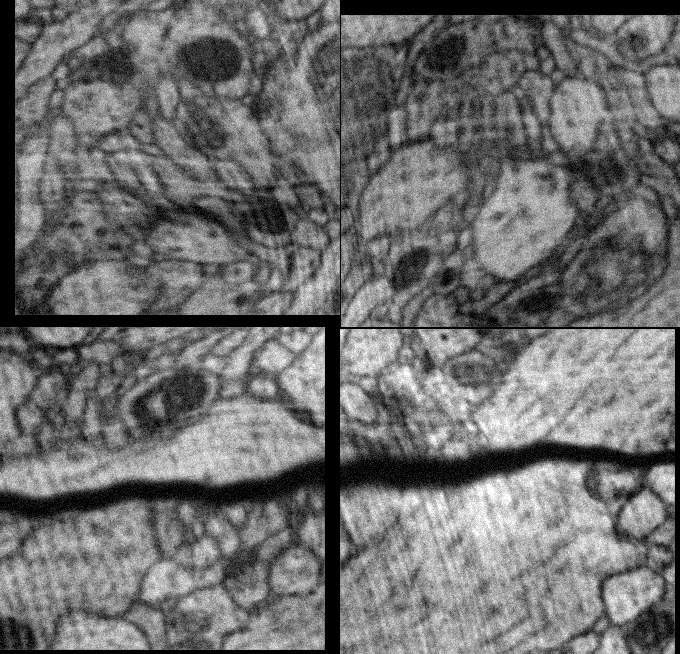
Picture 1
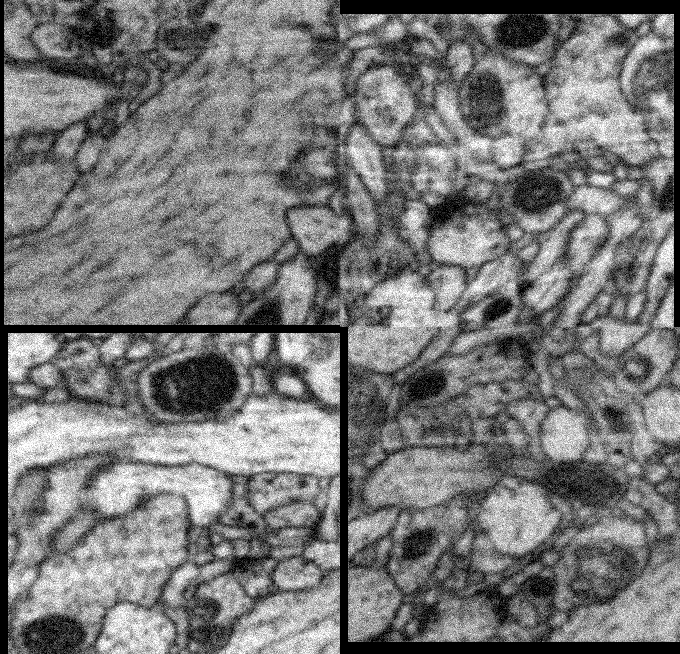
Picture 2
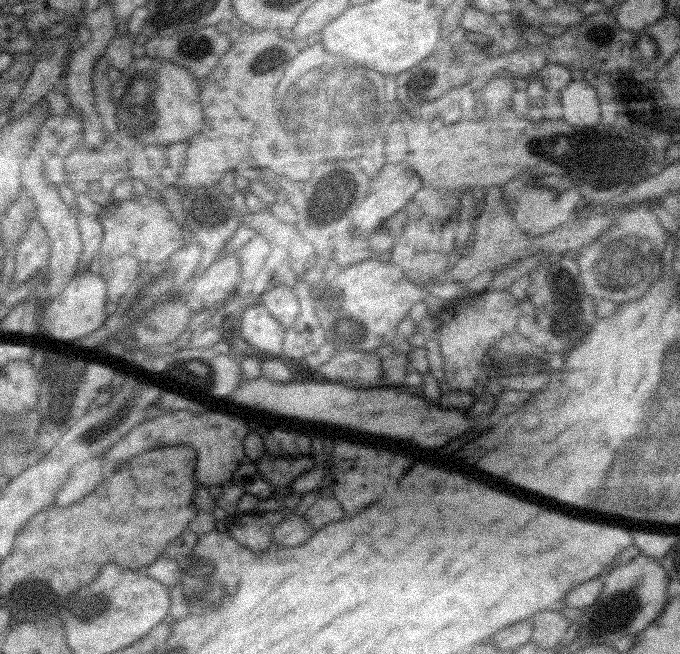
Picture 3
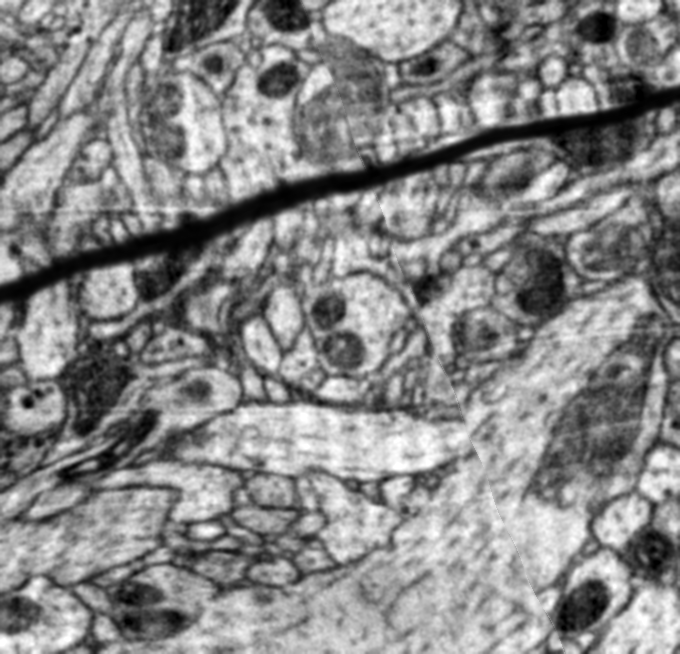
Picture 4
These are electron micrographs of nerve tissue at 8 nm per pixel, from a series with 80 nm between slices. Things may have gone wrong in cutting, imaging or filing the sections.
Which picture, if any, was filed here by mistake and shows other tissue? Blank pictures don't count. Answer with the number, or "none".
none

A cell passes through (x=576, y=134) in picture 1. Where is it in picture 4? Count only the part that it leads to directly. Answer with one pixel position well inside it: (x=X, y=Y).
(x=578, y=107)

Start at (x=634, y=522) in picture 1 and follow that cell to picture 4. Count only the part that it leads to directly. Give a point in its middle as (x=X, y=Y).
(x=663, y=474)

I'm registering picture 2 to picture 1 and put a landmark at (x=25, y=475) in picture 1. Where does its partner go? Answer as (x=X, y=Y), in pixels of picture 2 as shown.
(x=43, y=410)

